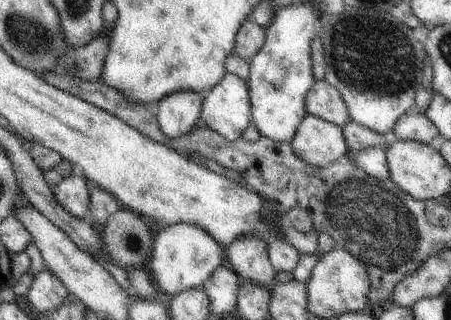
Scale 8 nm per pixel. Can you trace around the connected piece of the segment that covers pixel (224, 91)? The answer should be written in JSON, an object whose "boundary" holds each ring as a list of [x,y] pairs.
{"boundary":[[[227,73],[206,94],[201,118],[228,141],[237,140],[252,122],[247,81]]]}

